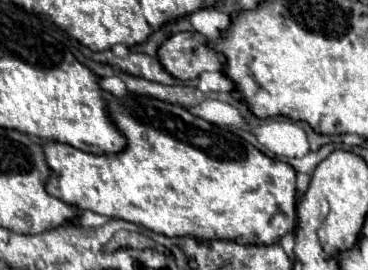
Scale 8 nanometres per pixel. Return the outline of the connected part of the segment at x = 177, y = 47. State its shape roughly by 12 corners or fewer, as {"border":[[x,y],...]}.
{"border":[[174,33],[158,61],[176,79],[220,71],[224,57],[200,33]]}

